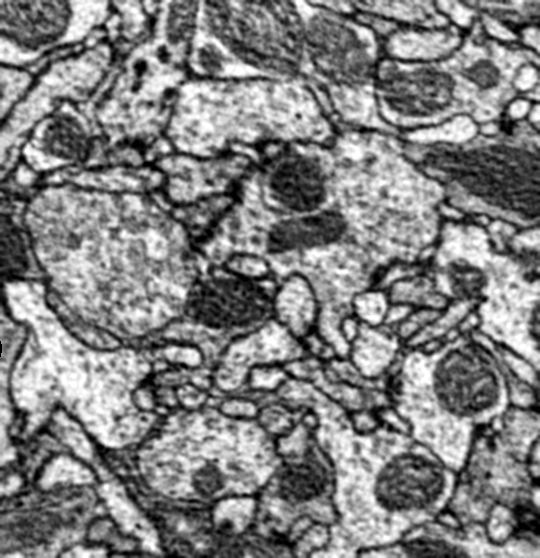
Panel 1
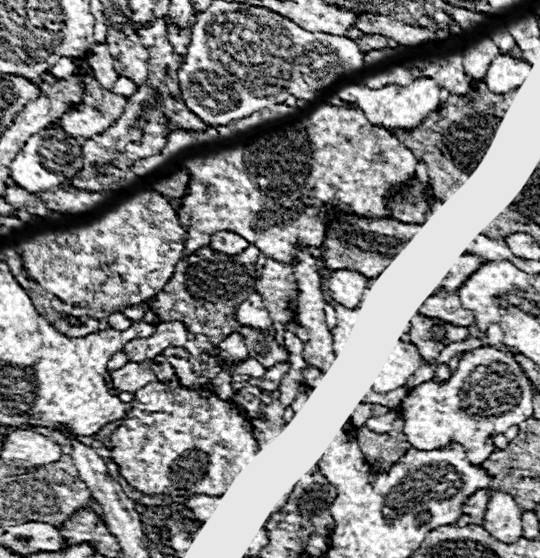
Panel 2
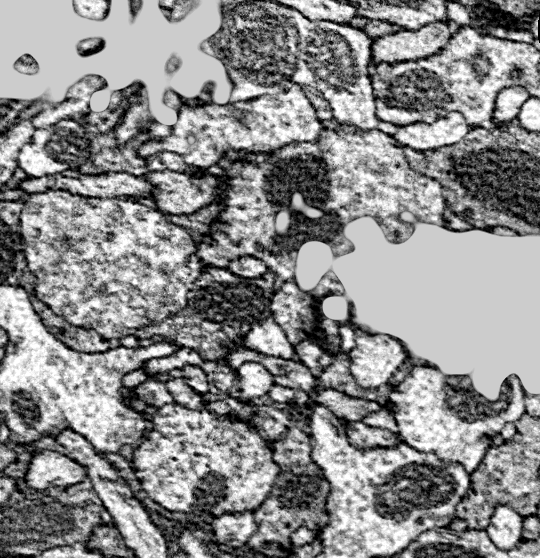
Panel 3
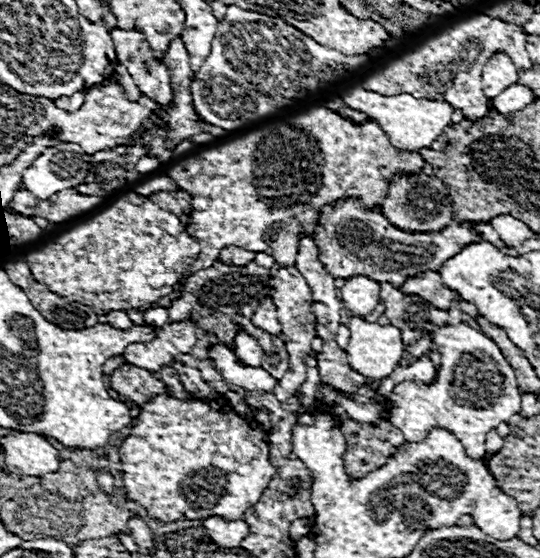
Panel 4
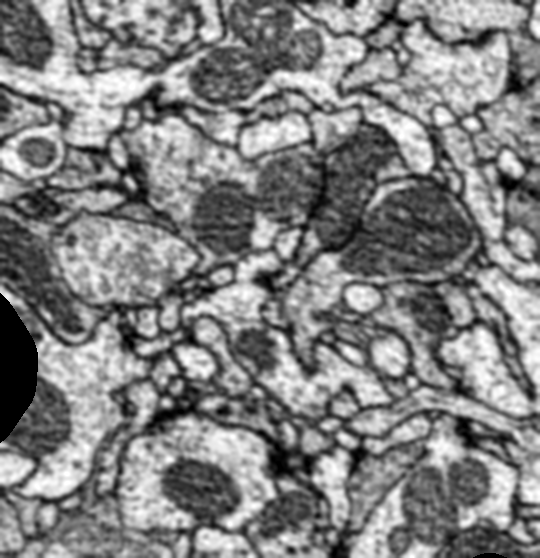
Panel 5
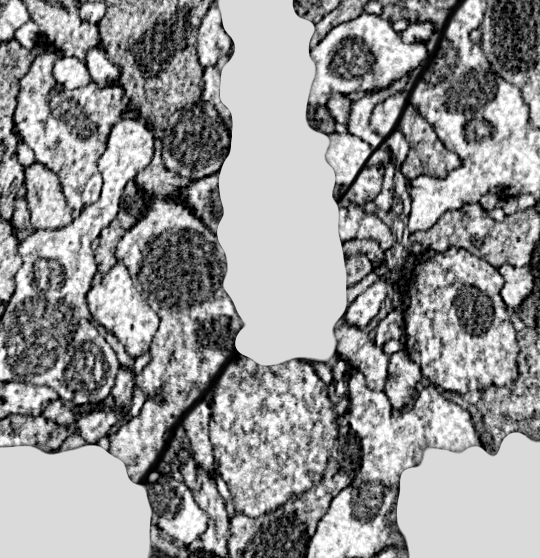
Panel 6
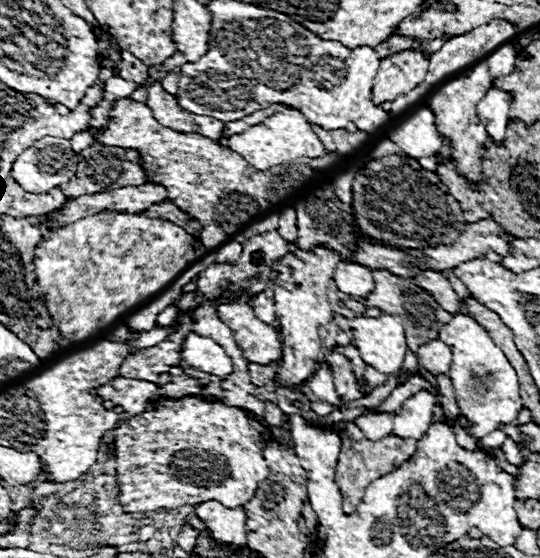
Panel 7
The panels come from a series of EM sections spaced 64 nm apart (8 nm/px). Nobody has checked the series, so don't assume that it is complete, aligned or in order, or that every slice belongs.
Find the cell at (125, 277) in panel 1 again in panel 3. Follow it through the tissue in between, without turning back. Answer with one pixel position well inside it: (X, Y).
(110, 265)

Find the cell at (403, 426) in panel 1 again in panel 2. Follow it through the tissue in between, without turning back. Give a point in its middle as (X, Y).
(388, 423)

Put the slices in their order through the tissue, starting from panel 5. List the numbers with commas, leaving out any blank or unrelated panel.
5, 7, 6, 4, 2, 3, 1

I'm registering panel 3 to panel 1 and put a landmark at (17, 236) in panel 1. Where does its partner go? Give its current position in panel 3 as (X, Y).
(9, 238)

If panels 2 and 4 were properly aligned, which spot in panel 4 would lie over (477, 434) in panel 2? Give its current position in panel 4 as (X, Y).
(468, 429)

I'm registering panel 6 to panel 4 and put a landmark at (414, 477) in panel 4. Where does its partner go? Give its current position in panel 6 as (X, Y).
(440, 97)

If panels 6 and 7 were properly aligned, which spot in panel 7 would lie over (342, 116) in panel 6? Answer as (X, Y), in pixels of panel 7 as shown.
(423, 354)

